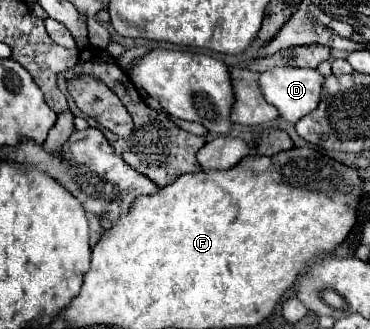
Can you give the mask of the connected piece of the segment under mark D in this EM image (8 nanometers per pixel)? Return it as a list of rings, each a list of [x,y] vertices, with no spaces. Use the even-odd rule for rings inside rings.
[[[272,67],[264,73],[258,73],[258,85],[264,95],[264,99],[274,105],[280,113],[280,117],[288,123],[296,123],[304,115],[308,115],[320,99],[324,77],[316,69],[296,69],[296,67]]]

